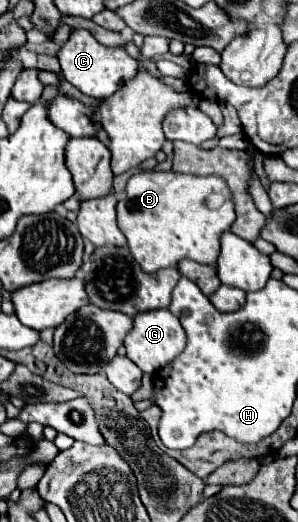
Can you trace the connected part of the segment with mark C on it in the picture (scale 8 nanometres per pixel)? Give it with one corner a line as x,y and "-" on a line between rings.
72,30
68,42
58,52
58,60
62,66
64,78
76,86
82,94
92,98
108,98
122,84
132,80
138,74
138,60
130,58
122,48
108,48
94,40
94,36
86,30

